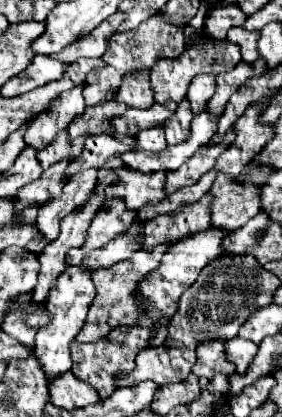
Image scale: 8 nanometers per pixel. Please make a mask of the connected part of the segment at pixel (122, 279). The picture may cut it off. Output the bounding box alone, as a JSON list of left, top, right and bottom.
[76,245,170,343]

